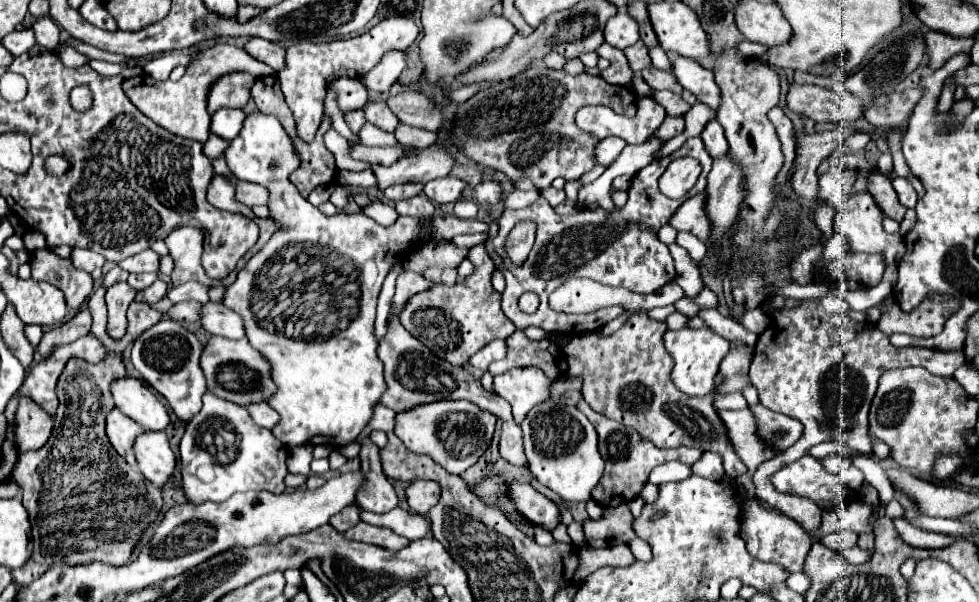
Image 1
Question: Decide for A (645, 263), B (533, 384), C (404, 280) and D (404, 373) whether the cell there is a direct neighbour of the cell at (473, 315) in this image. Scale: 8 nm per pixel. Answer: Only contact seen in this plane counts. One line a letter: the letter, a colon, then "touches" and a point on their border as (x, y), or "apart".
A: touches (505, 313)
B: apart
C: touches (420, 291)
D: touches (425, 345)

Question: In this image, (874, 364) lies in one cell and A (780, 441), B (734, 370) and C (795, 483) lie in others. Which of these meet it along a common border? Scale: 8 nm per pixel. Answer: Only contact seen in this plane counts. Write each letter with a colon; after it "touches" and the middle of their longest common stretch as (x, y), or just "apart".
A: touches (788, 415)
B: touches (750, 364)
C: touches (789, 493)

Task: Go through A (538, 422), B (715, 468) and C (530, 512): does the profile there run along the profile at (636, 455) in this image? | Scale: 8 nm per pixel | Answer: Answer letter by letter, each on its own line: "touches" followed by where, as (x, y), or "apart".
A: touches (597, 446)
B: touches (697, 459)
C: apart

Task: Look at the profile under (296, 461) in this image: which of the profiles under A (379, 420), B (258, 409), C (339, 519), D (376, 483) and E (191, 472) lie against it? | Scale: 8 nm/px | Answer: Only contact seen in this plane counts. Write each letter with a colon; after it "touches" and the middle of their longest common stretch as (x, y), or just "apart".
A: apart
B: apart
C: apart
D: apart
E: touches (286, 461)

